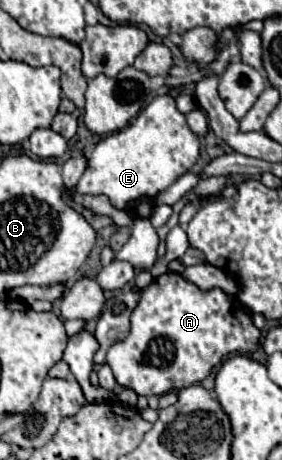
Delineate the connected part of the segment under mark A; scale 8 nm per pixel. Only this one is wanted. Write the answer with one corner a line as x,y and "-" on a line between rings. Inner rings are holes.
164,273
156,277
150,287
140,291
140,303
132,311
132,329
124,341
118,341
110,347
106,363
112,367
116,381
122,387
134,389
138,395
164,395
170,391
180,391
194,383
204,381
214,367
220,365
222,357
230,353
250,353
256,351
260,331
254,327
250,313
238,299
222,295
222,291
200,291
178,273

